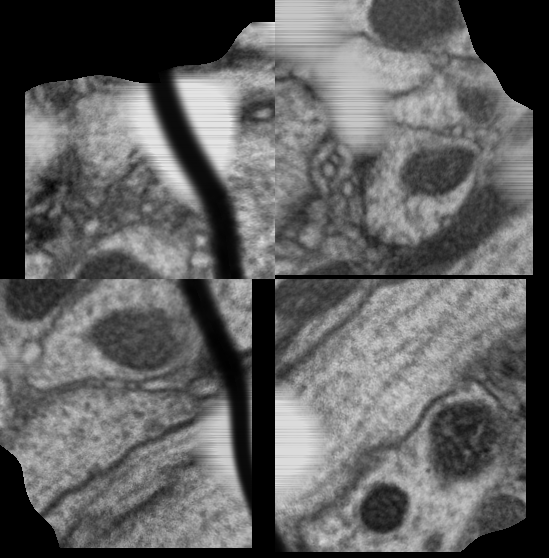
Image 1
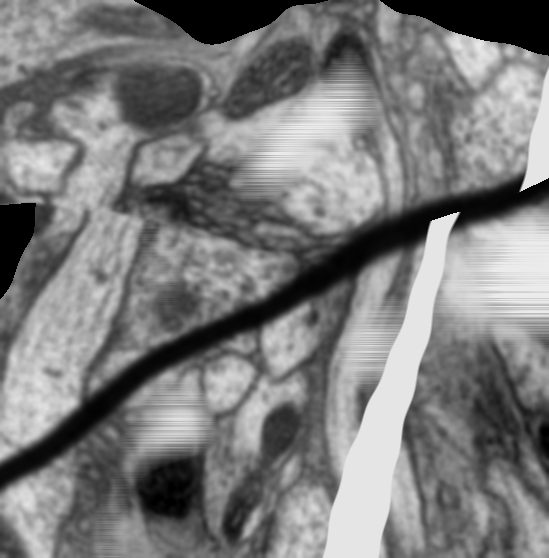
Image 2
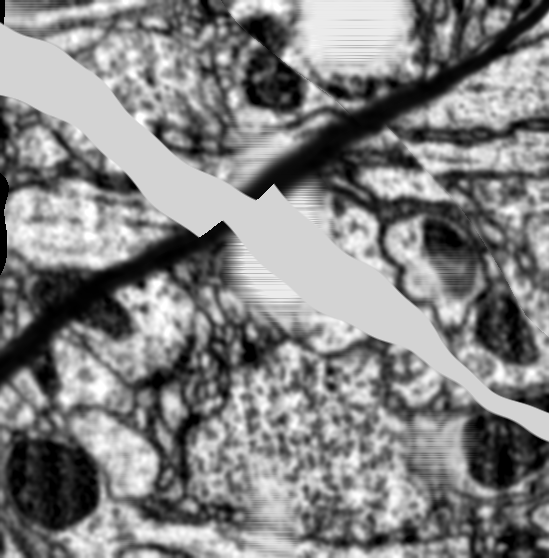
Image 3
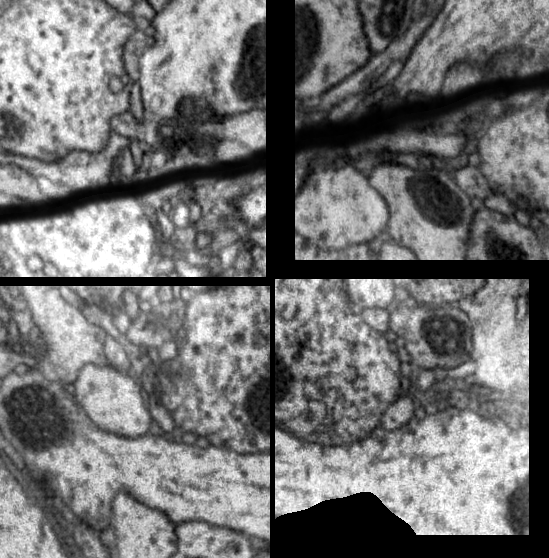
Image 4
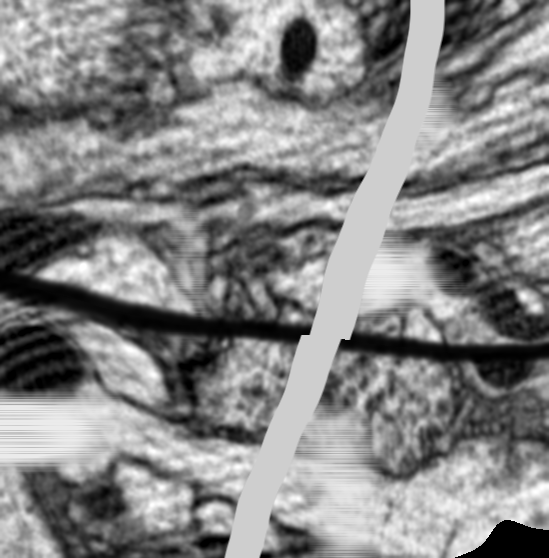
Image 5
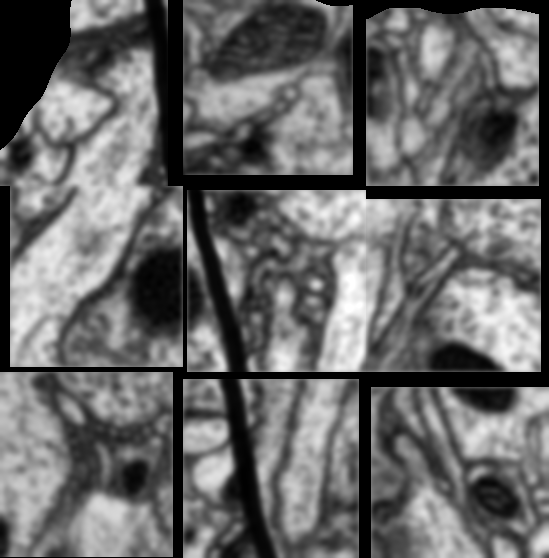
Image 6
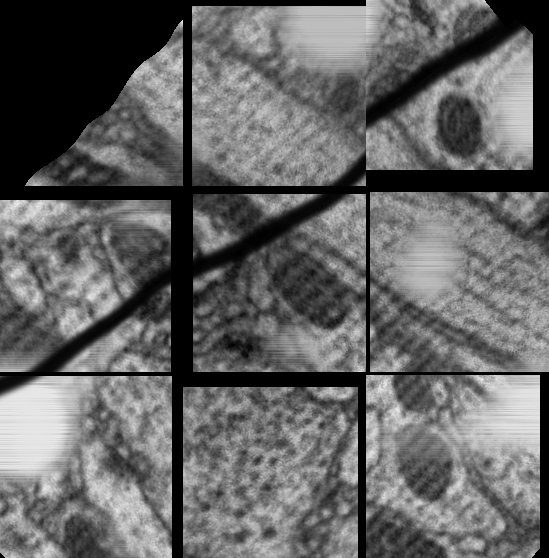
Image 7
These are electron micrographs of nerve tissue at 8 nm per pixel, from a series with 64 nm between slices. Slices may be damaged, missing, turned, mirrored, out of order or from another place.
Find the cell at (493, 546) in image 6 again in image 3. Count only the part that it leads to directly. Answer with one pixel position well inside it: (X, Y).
(496, 18)

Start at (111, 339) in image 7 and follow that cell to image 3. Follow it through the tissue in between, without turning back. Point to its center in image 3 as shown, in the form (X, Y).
(178, 415)

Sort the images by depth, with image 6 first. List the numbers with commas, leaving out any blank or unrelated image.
6, 4, 2, 5, 3, 1, 7

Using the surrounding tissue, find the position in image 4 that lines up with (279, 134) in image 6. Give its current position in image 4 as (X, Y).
(80, 267)

